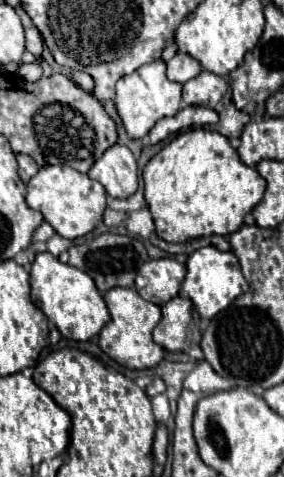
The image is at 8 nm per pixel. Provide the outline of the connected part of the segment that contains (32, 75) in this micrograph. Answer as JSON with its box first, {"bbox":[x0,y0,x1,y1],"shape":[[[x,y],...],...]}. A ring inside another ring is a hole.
{"bbox":[19,61,43,81],"shape":[[[39,61],[31,63],[31,65],[21,65],[19,67],[19,75],[25,79],[25,81],[39,81],[43,77],[43,67],[39,65]]]}

